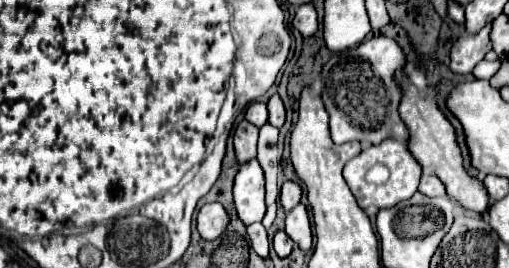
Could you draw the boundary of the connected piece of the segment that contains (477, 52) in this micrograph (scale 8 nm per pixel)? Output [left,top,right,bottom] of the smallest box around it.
[451,24,491,74]

